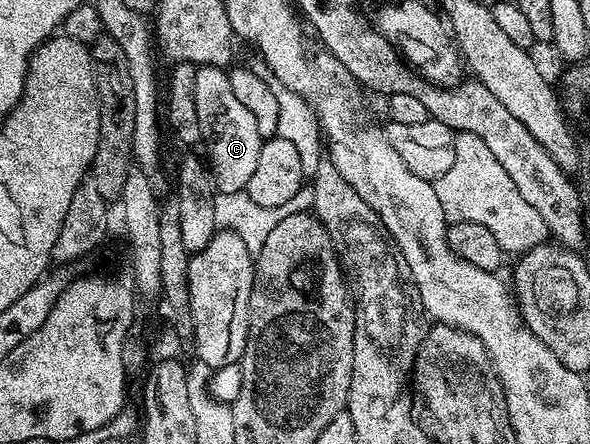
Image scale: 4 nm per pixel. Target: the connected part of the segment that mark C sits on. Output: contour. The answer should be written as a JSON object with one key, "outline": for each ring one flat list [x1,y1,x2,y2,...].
{"outline":[[198,66,194,85,194,101,201,124,202,142,207,149,205,159,216,190,235,193,246,190,258,162,262,139,249,109,233,94,230,74,222,67]]}

